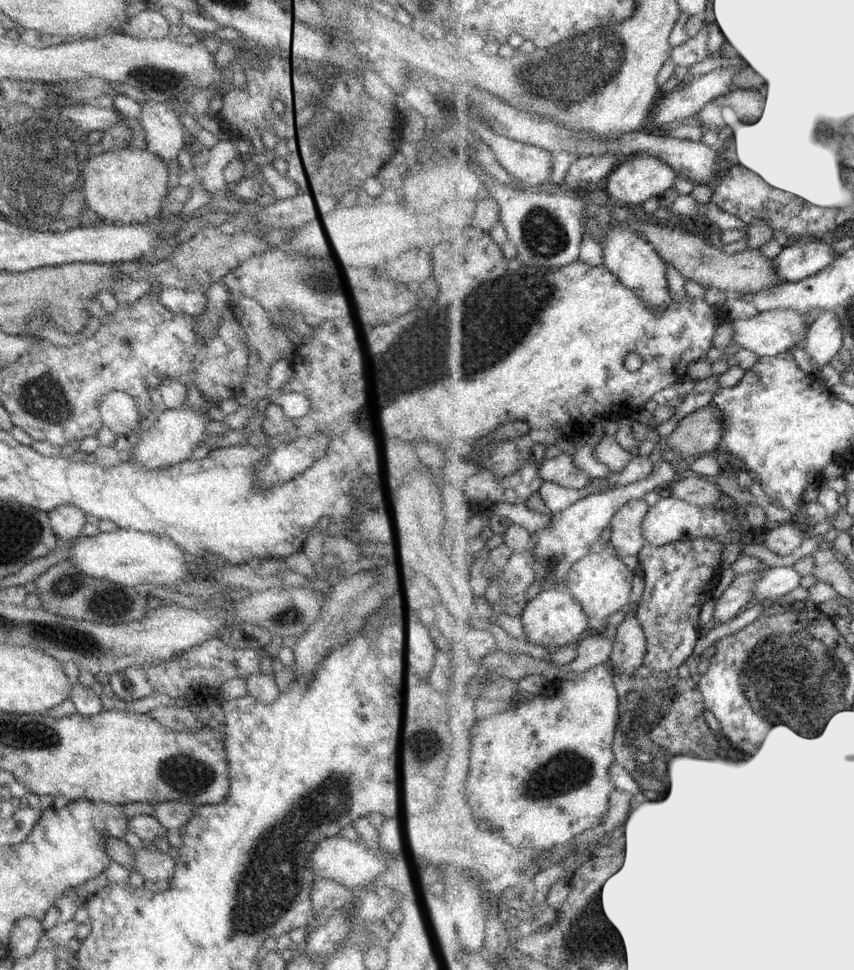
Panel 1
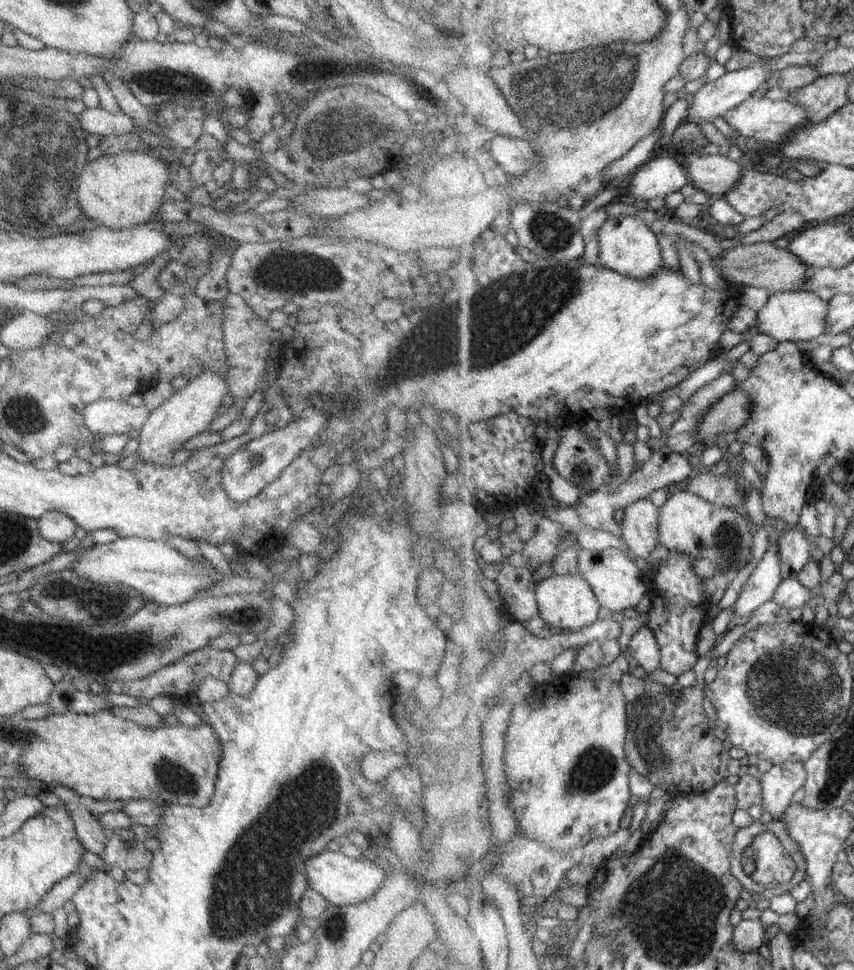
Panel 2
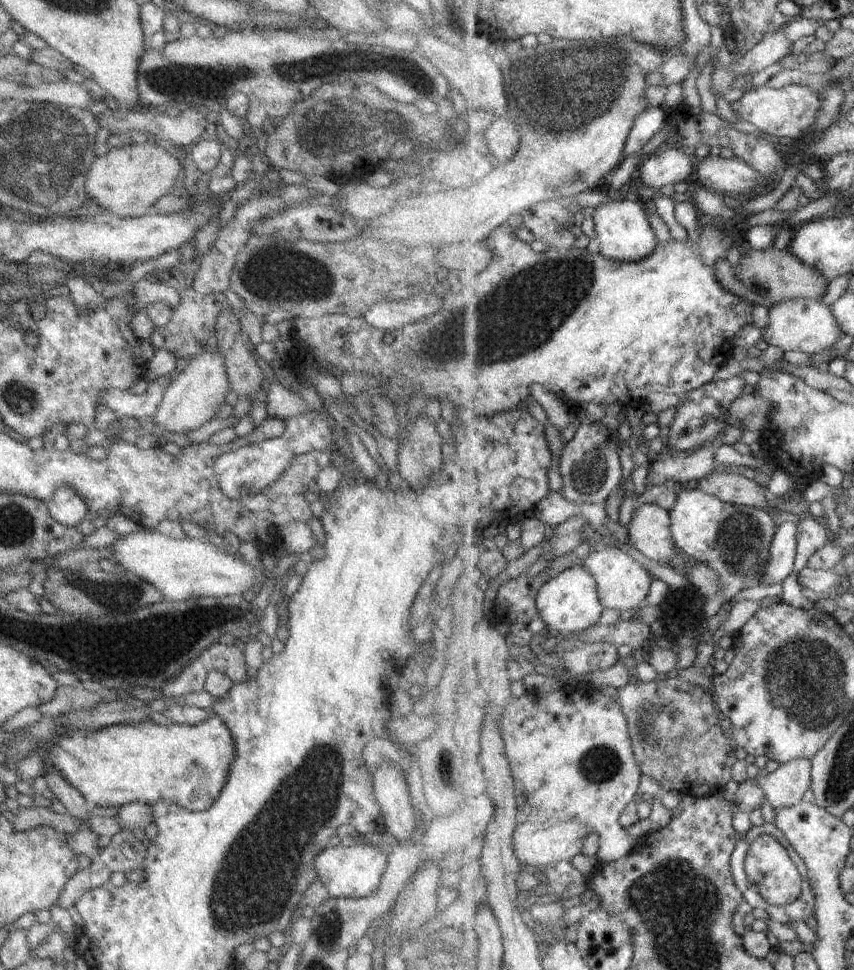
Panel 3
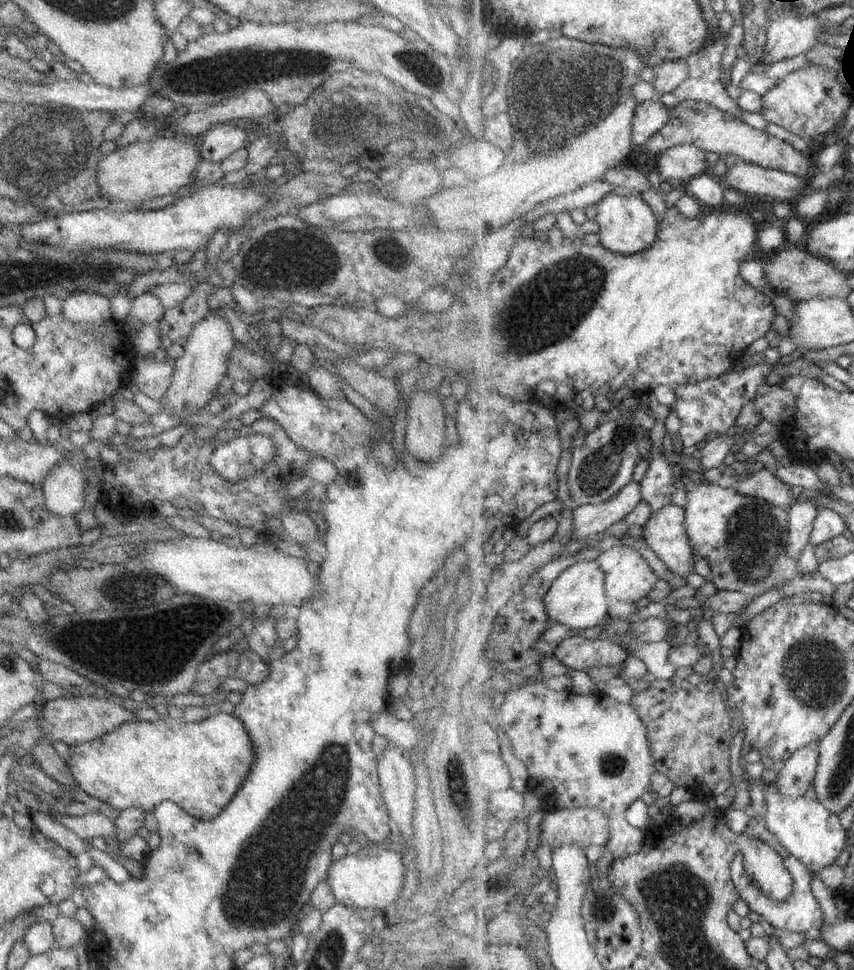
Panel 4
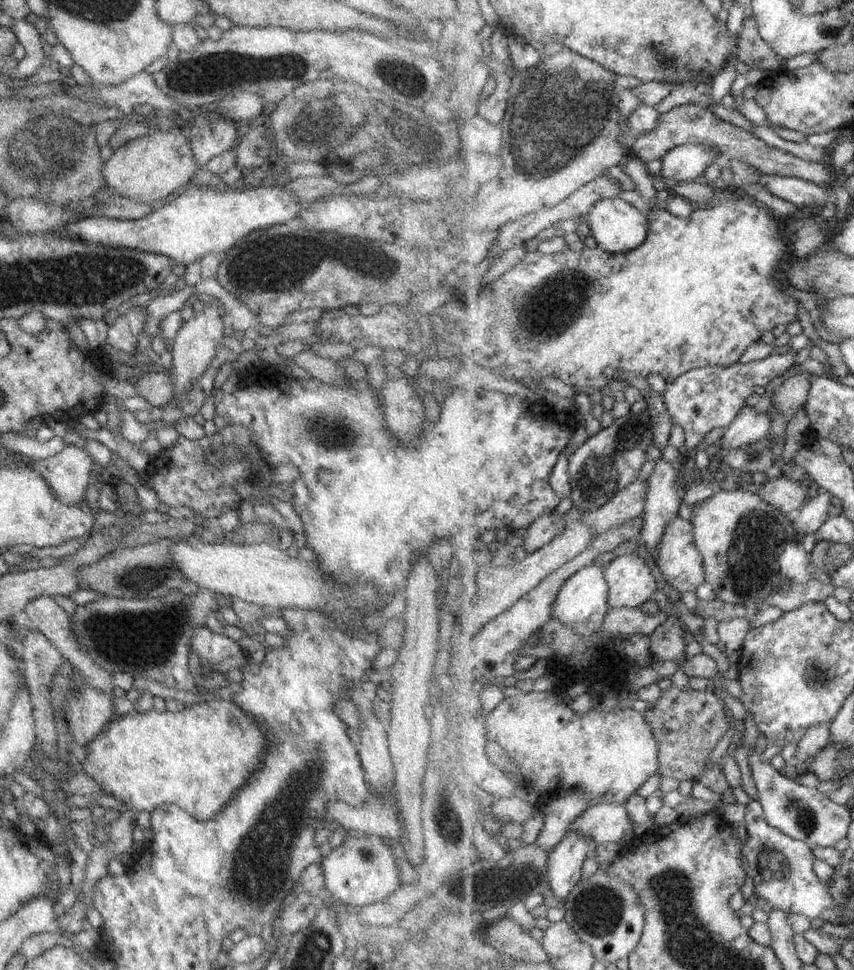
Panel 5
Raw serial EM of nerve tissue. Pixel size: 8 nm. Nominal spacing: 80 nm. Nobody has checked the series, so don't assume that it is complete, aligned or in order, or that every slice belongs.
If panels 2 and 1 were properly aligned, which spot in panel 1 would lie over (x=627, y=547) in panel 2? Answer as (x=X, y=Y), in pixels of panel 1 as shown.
(x=624, y=550)

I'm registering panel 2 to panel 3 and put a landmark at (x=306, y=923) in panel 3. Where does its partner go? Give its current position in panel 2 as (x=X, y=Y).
(x=304, y=930)

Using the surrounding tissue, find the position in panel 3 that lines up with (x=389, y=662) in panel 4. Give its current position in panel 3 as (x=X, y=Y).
(x=376, y=659)

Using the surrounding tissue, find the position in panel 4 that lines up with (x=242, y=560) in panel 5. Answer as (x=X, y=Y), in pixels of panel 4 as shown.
(x=258, y=565)

